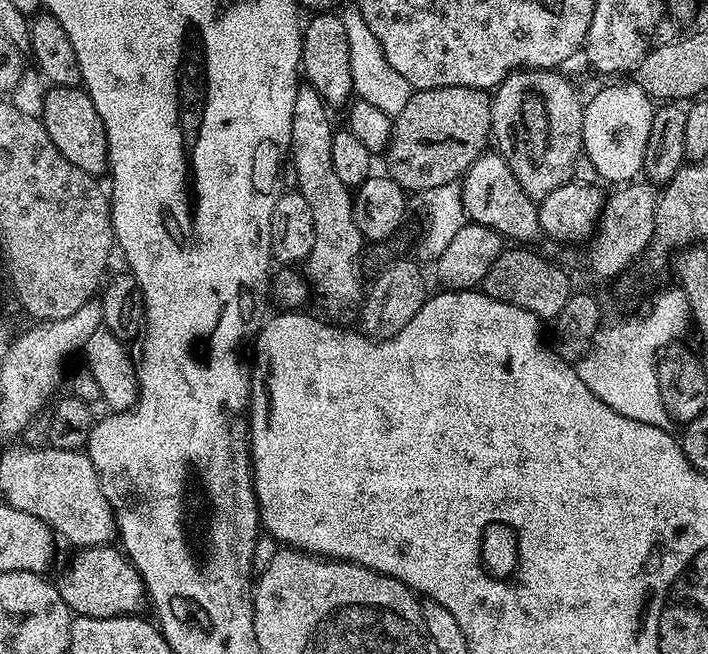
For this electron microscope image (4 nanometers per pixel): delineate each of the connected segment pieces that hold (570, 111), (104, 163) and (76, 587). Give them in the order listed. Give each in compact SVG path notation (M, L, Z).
M521 68L496 85L492 96L491 139L514 170L518 186L537 202L573 179L574 162L584 146L584 104L562 73L551 68Z
M52 86L47 90L49 92L44 96L44 109L38 112L38 116L44 122L46 134L50 134L50 142L54 142L62 158L70 158L78 170L86 170L86 174L97 178L103 177L108 172L108 139L102 118L98 118L98 110L94 110L94 102L80 86Z
M99 544L96 548L81 548L75 554L68 572L58 579L62 598L72 613L86 618L114 618L145 611L146 593L142 578L119 547Z

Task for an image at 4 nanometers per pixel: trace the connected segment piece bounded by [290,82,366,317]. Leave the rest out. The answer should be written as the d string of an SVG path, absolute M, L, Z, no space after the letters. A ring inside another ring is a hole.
M308 82L301 83L294 104L290 164L296 172L297 191L310 202L310 211L314 214L314 246L306 261L306 276L314 296L324 300L327 315L332 317L348 316L351 312L353 315L364 303L366 280L364 284L360 255L366 241L362 230L358 230L358 222L354 222L353 193L334 172L331 143L335 129L328 113L325 101L313 86Z

